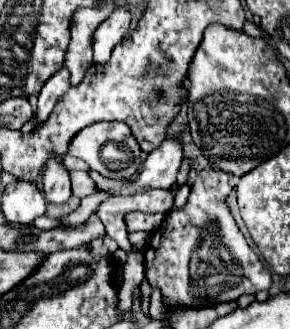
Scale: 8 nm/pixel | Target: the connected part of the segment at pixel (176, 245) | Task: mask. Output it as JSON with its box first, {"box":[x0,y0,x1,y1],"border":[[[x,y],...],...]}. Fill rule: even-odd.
{"box":[146,166,272,306],"border":[[[206,166],[192,182],[192,192],[182,208],[172,208],[158,230],[152,232],[146,250],[146,278],[162,290],[166,306],[212,306],[238,300],[244,292],[268,290],[272,274],[246,244],[238,230],[226,198],[232,192],[230,176]],[[226,238],[228,244],[222,240]]]}

